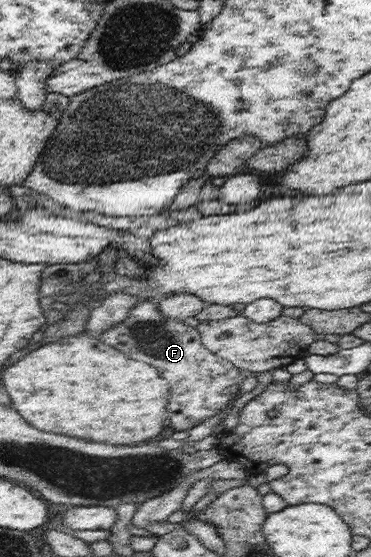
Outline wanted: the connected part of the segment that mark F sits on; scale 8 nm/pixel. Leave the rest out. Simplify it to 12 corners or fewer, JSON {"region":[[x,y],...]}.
{"region":[[152,298],[103,331],[159,371],[164,424],[189,432],[227,408],[245,379],[197,327]]}

